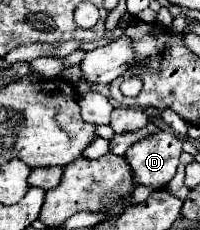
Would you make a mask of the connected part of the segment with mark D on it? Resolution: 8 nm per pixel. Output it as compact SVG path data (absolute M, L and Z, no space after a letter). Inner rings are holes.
M167 129L133 143L125 153L133 171L133 185L145 185L153 191L165 189L177 171L181 151L181 139Z

